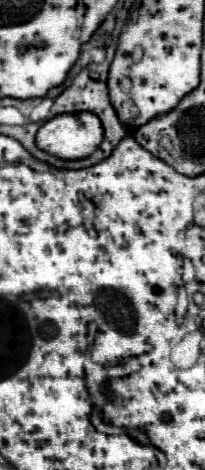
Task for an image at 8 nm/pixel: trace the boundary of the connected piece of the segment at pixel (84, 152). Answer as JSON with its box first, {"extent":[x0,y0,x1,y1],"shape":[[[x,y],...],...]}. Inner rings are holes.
{"extent":[36,114,104,160],"shape":[[[60,114],[36,132],[36,146],[62,160],[88,158],[102,142],[104,130],[96,114]]]}

